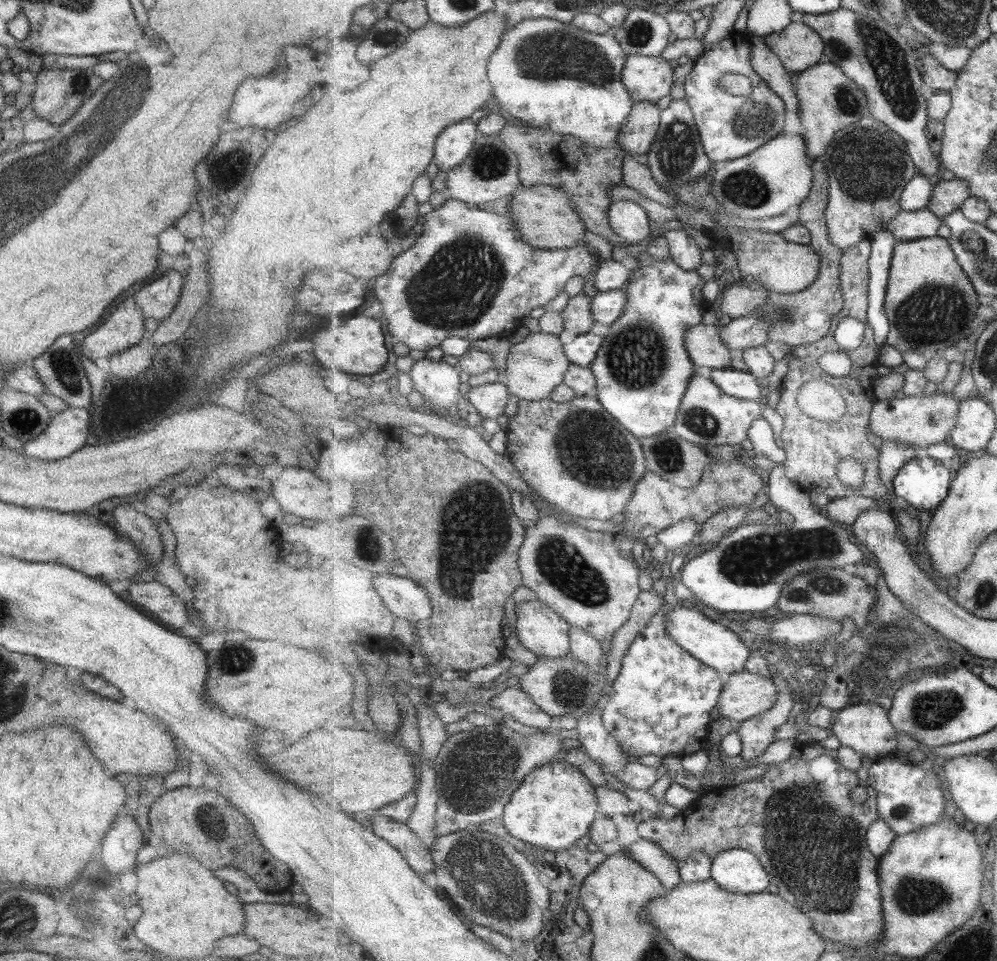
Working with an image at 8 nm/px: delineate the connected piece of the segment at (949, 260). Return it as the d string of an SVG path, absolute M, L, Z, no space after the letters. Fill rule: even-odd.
M937 235L896 244L886 296L886 311L891 321L887 343L900 353L911 351L932 354L946 346L961 344L971 334L971 324L979 317L981 305L980 294L957 260L948 239Z

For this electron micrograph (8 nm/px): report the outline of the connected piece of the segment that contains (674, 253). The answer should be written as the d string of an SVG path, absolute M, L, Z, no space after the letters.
M669 230L662 236L669 242L669 256L683 270L696 270L703 264L703 252L697 242L683 230Z

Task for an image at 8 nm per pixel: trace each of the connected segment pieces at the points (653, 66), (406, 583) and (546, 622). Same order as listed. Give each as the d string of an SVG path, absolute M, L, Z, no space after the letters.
M628 55L622 80L634 102L659 102L672 94L674 66L661 56Z
M377 574L375 576L375 588L381 594L383 602L394 612L397 618L405 619L412 625L418 624L421 620L433 618L431 598L417 582L403 578L403 576L395 576L395 574Z
M541 599L515 606L516 636L527 650L540 657L559 658L570 653L572 625Z

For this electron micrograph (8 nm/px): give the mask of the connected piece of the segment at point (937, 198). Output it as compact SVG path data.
M955 177L935 184L931 204L927 206L940 219L962 208L965 201L972 197L971 187L967 181Z

